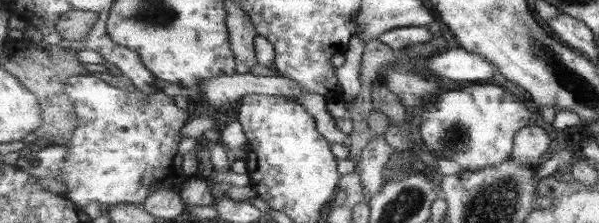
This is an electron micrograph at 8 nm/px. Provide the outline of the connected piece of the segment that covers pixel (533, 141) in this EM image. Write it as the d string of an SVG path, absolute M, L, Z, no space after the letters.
M529 124L515 137L513 157L520 162L539 164L543 162L545 152L549 152L554 143L556 139L547 134L547 130L543 130L541 126Z

